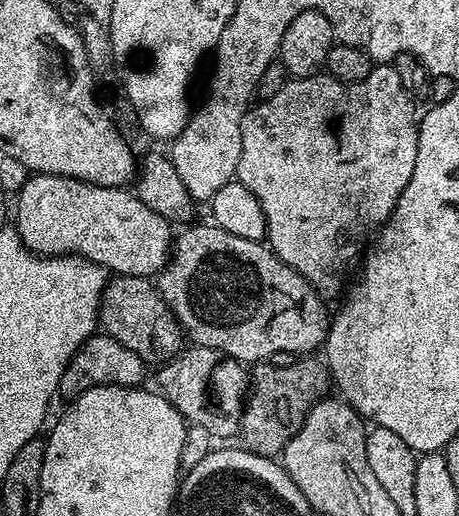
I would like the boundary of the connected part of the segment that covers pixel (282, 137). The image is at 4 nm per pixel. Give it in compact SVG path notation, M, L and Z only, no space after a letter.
M389 62L378 63L371 70L371 74L367 74L367 78L363 78L363 82L358 84L344 84L328 74L289 78L286 79L283 90L279 90L273 96L266 96L260 102L254 103L242 119L242 153L239 154L236 179L240 180L243 186L247 186L247 190L251 190L251 194L255 194L255 198L263 210L268 247L273 249L274 254L284 264L294 268L322 298L330 298L329 296L335 295L340 290L349 263L357 255L357 259L362 255L363 247L361 248L361 243L365 239L368 241L380 229L381 225L388 220L399 202L399 194L403 194L407 182L411 182L411 170L415 170L419 116L405 86L407 86L407 80L401 77L394 65Z

